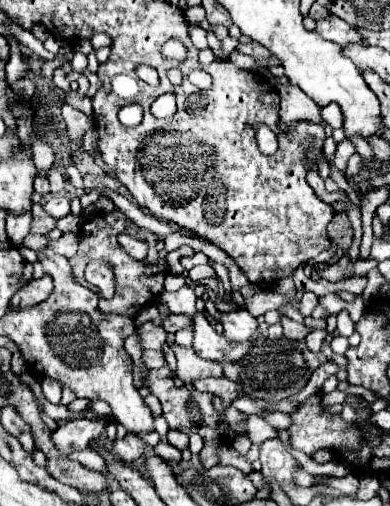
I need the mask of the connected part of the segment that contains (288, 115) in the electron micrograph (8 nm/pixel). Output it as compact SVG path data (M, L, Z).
M279 85L277 93L281 97L281 111L279 111L281 123L293 123L299 119L309 119L313 123L325 125L325 121L319 117L319 107L315 105L315 101L309 99L299 87Z

